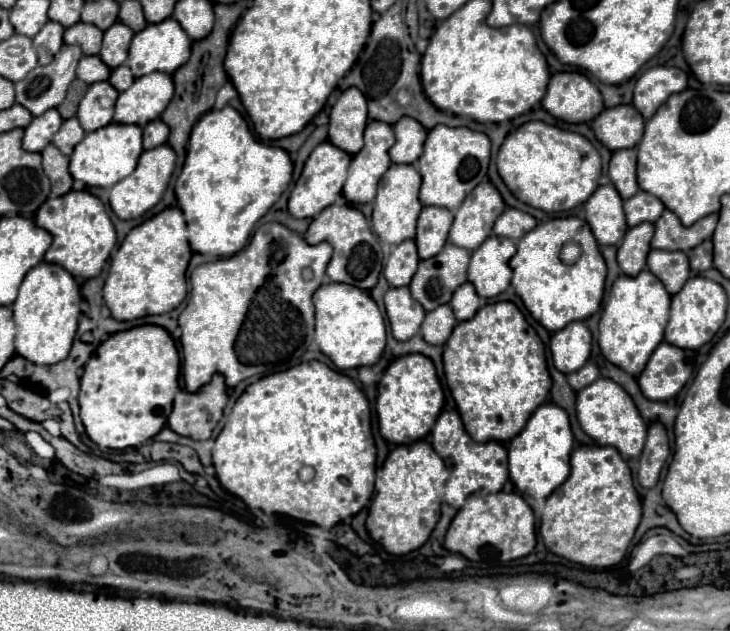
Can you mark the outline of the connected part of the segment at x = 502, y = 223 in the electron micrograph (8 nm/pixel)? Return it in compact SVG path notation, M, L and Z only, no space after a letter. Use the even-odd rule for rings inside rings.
M507 208L503 212L503 216L499 216L499 220L495 222L493 232L503 238L519 240L523 234L527 234L531 228L535 228L535 224L537 224L537 220L531 214L521 212L517 208Z

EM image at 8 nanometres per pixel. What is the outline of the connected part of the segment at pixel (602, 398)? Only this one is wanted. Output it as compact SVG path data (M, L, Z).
M597 378L593 384L577 392L576 413L581 428L601 446L617 448L625 458L637 458L643 450L647 424L641 418L633 398L613 380Z

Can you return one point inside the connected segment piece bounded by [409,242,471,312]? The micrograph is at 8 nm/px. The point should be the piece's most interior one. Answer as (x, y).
(436, 278)

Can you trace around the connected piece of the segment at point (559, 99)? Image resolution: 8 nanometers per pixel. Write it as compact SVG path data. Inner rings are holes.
M557 72L551 76L543 108L565 122L589 122L605 106L601 92L581 72Z

